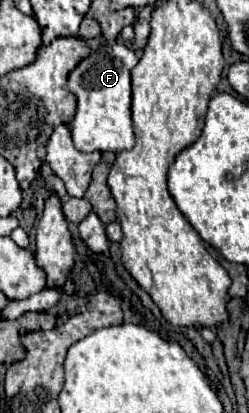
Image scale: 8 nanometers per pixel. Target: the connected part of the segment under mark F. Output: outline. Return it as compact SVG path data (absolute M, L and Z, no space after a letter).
M111 43L97 45L91 55L81 59L77 67L69 73L69 91L77 97L77 109L69 123L73 145L83 153L93 151L125 151L135 143L133 123L131 123L131 69L137 65L137 55L133 49Z

